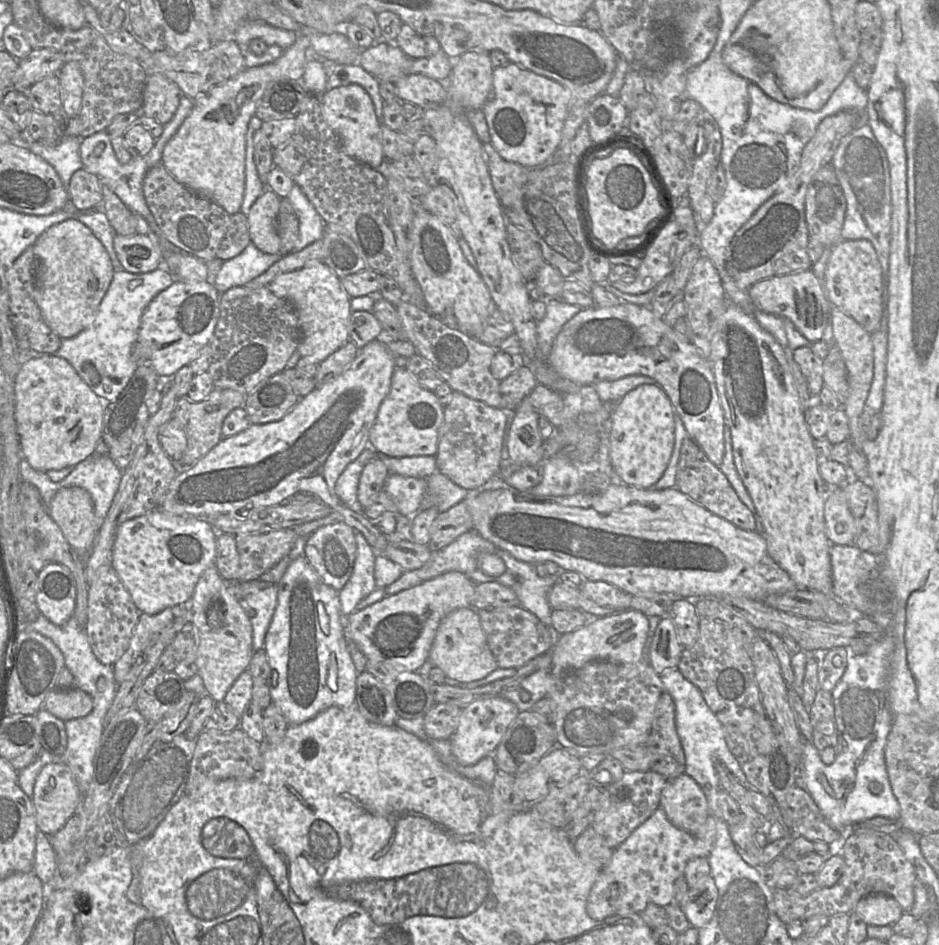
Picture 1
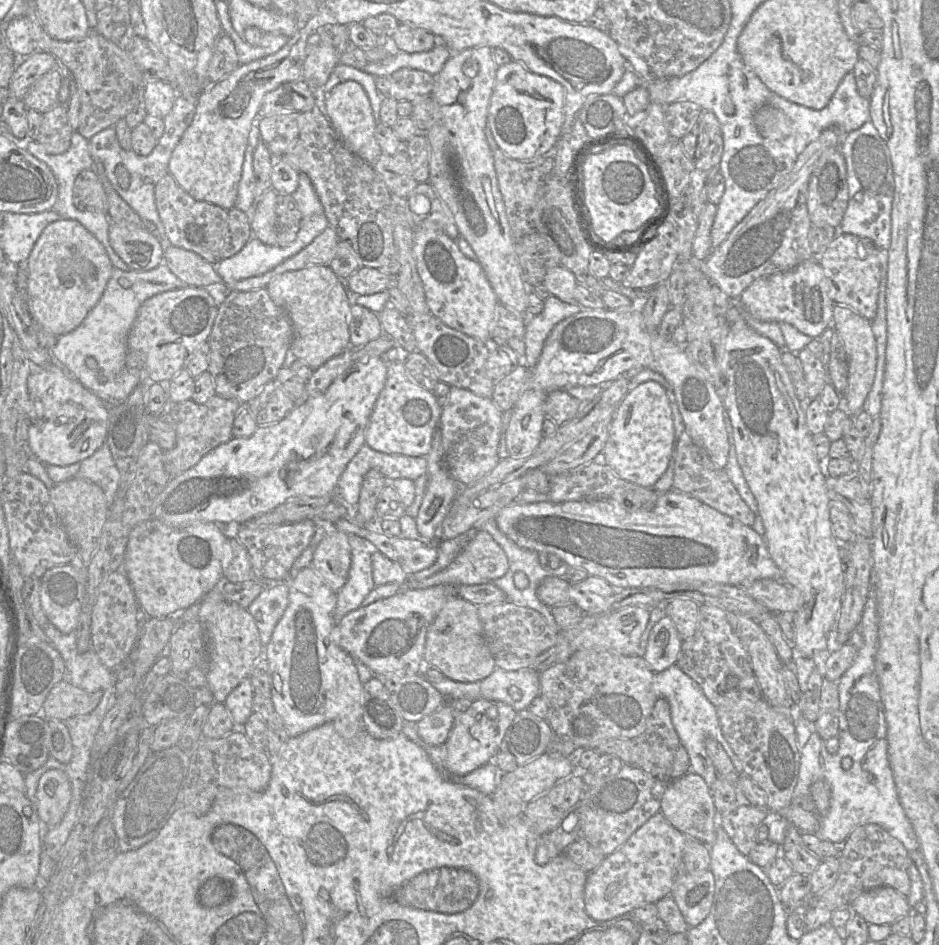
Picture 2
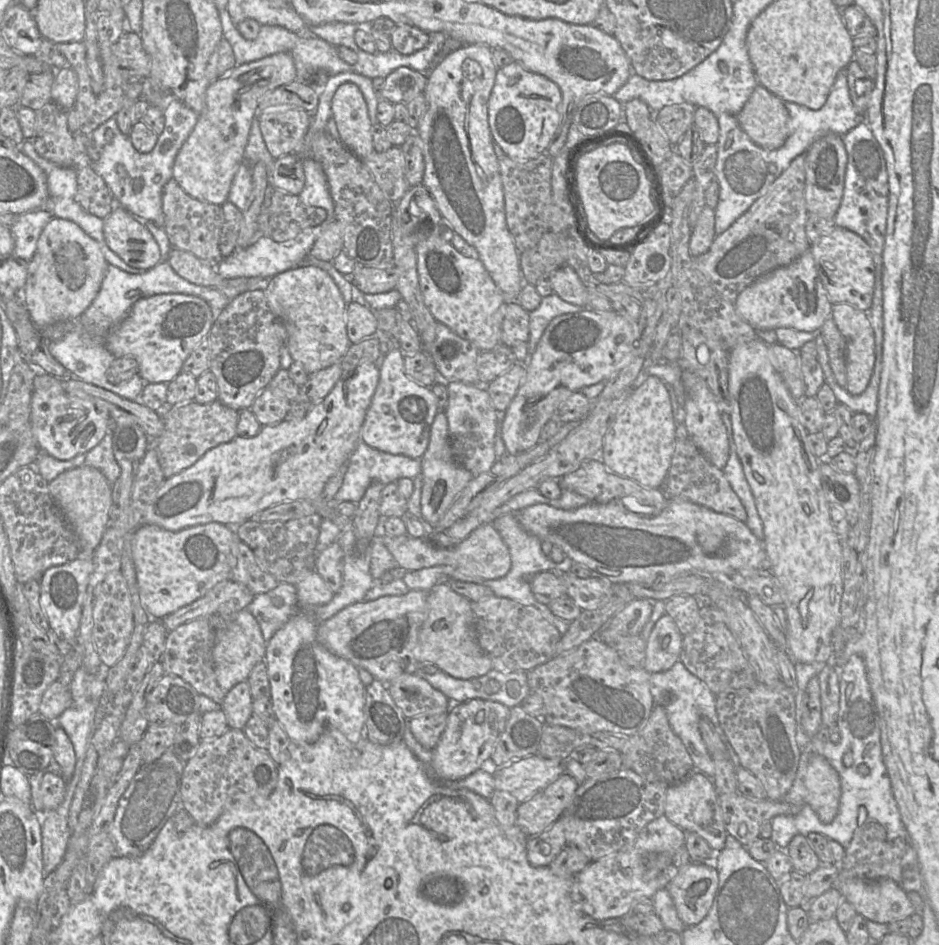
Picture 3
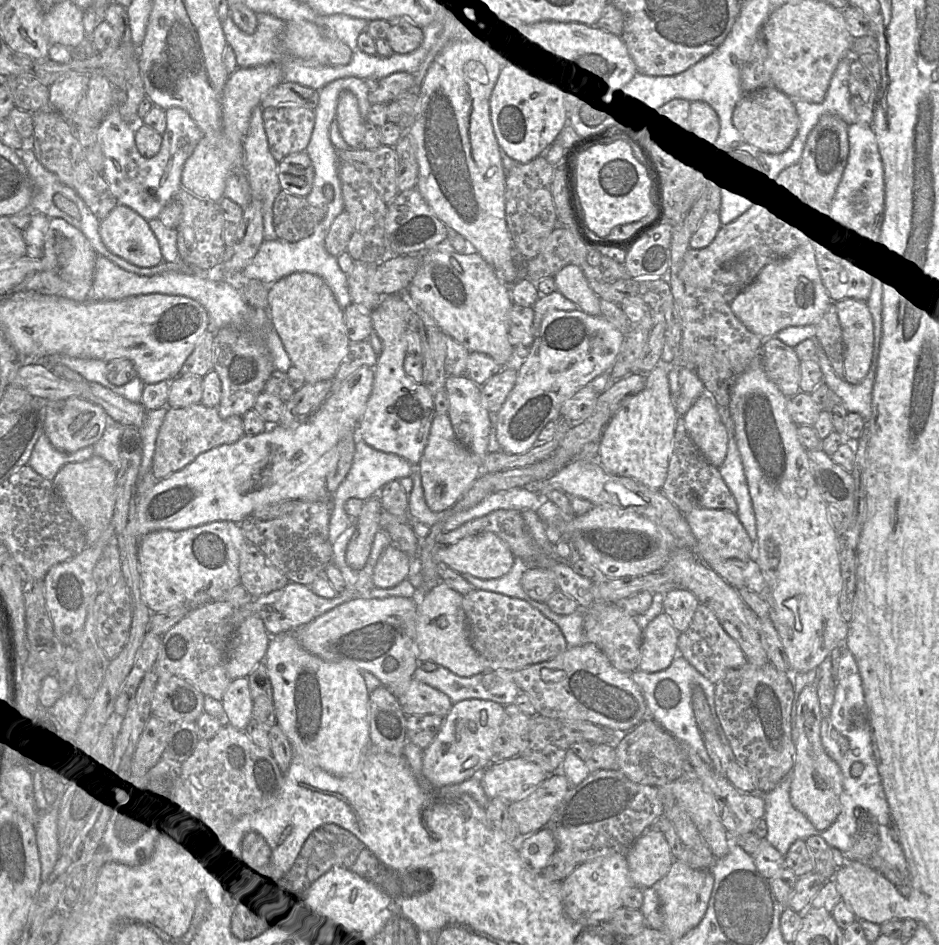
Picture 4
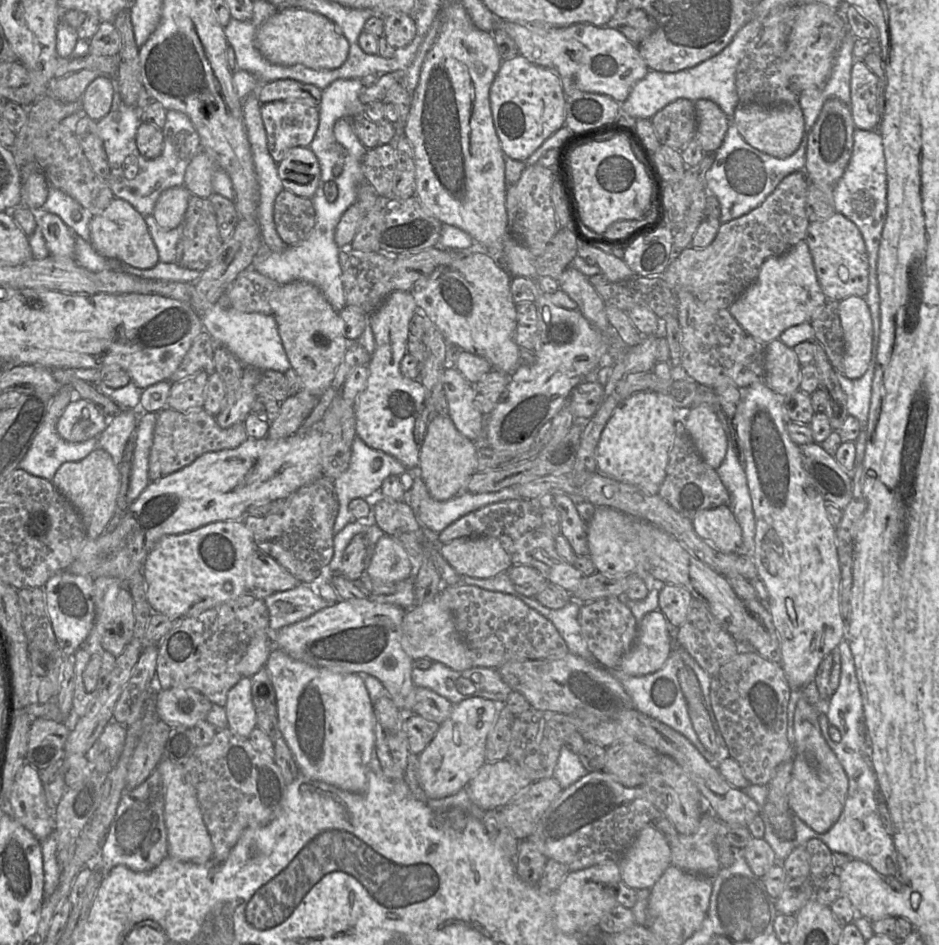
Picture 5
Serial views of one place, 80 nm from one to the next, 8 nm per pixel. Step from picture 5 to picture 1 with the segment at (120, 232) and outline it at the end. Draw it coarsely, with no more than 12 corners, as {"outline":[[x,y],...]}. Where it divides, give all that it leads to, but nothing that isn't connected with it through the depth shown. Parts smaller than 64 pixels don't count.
{"outline":[[151,230],[115,234],[113,246],[127,272],[162,265],[163,251]]}

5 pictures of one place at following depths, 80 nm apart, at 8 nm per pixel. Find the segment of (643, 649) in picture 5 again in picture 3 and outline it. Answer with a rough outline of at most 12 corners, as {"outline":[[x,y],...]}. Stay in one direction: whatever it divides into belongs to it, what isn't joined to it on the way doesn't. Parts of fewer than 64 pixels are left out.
{"outline":[[664,614],[646,642],[642,667],[669,670],[679,659],[683,635]]}

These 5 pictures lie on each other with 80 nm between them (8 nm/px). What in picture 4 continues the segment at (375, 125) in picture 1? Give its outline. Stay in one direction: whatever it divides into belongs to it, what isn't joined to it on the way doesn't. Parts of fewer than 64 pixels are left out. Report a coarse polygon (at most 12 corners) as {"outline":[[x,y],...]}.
{"outline":[[343,91],[336,118],[345,142],[364,148],[365,119]]}

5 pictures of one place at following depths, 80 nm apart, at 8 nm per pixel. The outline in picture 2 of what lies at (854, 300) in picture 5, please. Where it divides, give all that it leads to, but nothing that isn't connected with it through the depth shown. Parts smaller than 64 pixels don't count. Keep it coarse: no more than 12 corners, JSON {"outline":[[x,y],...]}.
{"outline":[[834,304],[832,325],[848,363],[843,406],[863,410],[877,364],[871,321]]}

